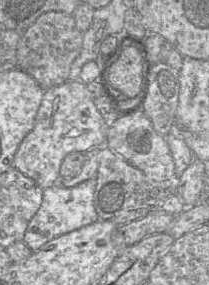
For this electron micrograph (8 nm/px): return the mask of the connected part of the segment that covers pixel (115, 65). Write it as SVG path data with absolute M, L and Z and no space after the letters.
M133 46L126 47L107 69L111 86L125 98L140 96L143 84L144 62L141 52Z

